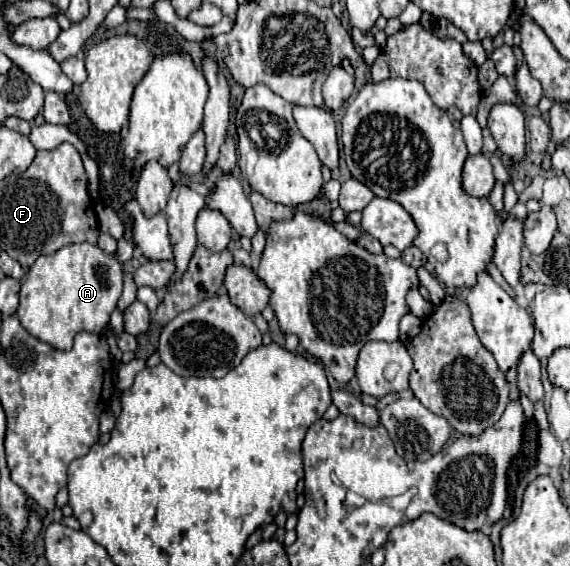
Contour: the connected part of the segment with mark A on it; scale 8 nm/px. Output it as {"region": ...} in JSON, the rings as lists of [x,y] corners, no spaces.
{"region":[[[89,242],[69,244],[57,250],[55,254],[39,256],[35,264],[29,268],[27,278],[21,282],[21,304],[17,310],[17,318],[21,320],[23,328],[31,336],[51,344],[53,348],[71,350],[73,338],[77,332],[81,330],[101,332],[105,328],[111,312],[117,306],[121,290],[123,290],[123,268],[113,254],[107,254],[99,246],[89,244]]]}

